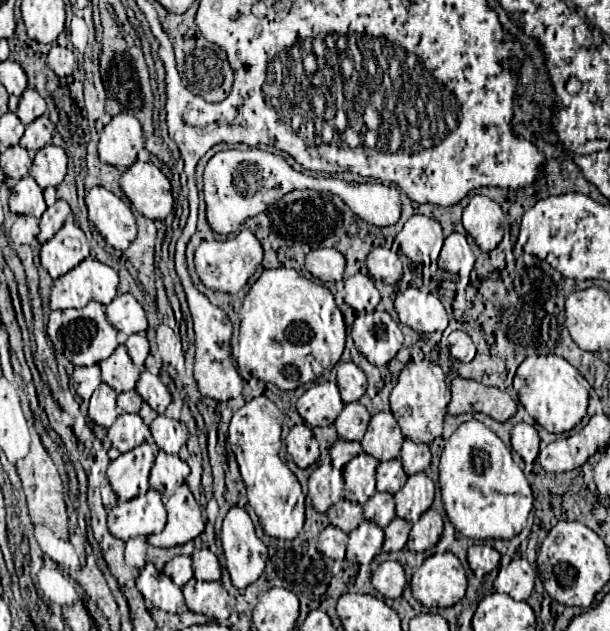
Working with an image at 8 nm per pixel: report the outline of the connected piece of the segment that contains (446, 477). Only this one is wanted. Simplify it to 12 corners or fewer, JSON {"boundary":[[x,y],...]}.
{"boundary":[[464,422],[440,456],[454,528],[474,540],[526,526],[532,490],[506,444]]}

